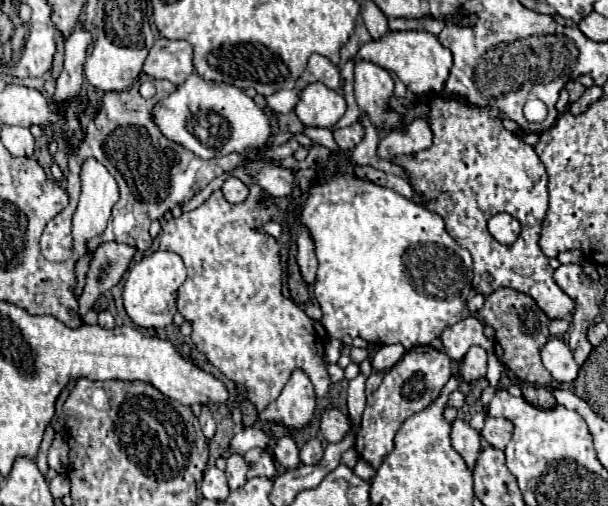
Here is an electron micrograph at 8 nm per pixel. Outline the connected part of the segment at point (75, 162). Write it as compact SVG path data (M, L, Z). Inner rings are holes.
M140 74L140 78L126 90L120 92L106 92L102 98L102 106L98 114L92 118L92 122L86 126L86 136L76 154L68 160L68 196L70 202L68 206L48 222L44 228L40 248L46 260L50 262L64 262L72 256L72 236L70 236L70 224L72 224L72 214L76 210L76 202L80 196L80 164L84 158L96 158L102 162L110 174L114 174L118 186L120 186L120 200L116 202L112 210L112 220L108 222L108 228L88 240L88 250L94 252L102 242L114 240L114 242L124 242L134 246L136 250L148 250L152 246L152 238L148 234L150 222L158 216L162 218L166 214L166 206L178 206L188 202L196 192L204 190L214 178L222 176L224 172L232 172L236 166L242 164L240 154L228 154L212 160L202 160L190 156L190 150L184 150L184 146L172 142L170 138L164 138L160 134L160 128L156 122L152 122L152 106L172 94L176 90L176 84L168 80L156 80L148 74ZM142 82L152 82L156 86L156 94L152 98L142 98L138 88ZM114 130L134 130L130 136L126 136L122 142L116 142L110 138Z

